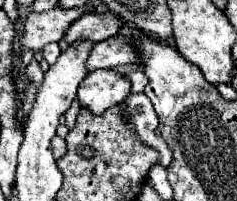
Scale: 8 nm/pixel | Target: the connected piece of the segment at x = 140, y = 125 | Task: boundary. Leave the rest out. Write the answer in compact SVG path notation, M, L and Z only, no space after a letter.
M133 93L133 95L129 95L127 101L123 101L117 107L125 109L125 117L127 117L129 125L135 129L137 137L145 145L149 145L149 147L159 151L159 155L161 155L159 163L163 167L169 167L173 155L171 155L171 149L167 147L167 143L155 135L155 129L159 125L159 117L157 117L149 97L145 93Z

